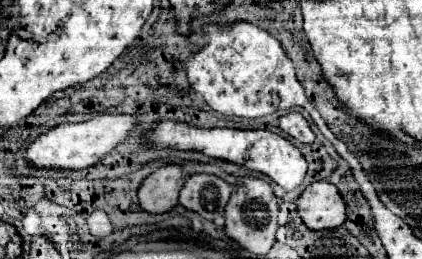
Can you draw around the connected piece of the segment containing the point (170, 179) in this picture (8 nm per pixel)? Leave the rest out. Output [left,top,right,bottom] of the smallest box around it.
[140,164,184,214]

